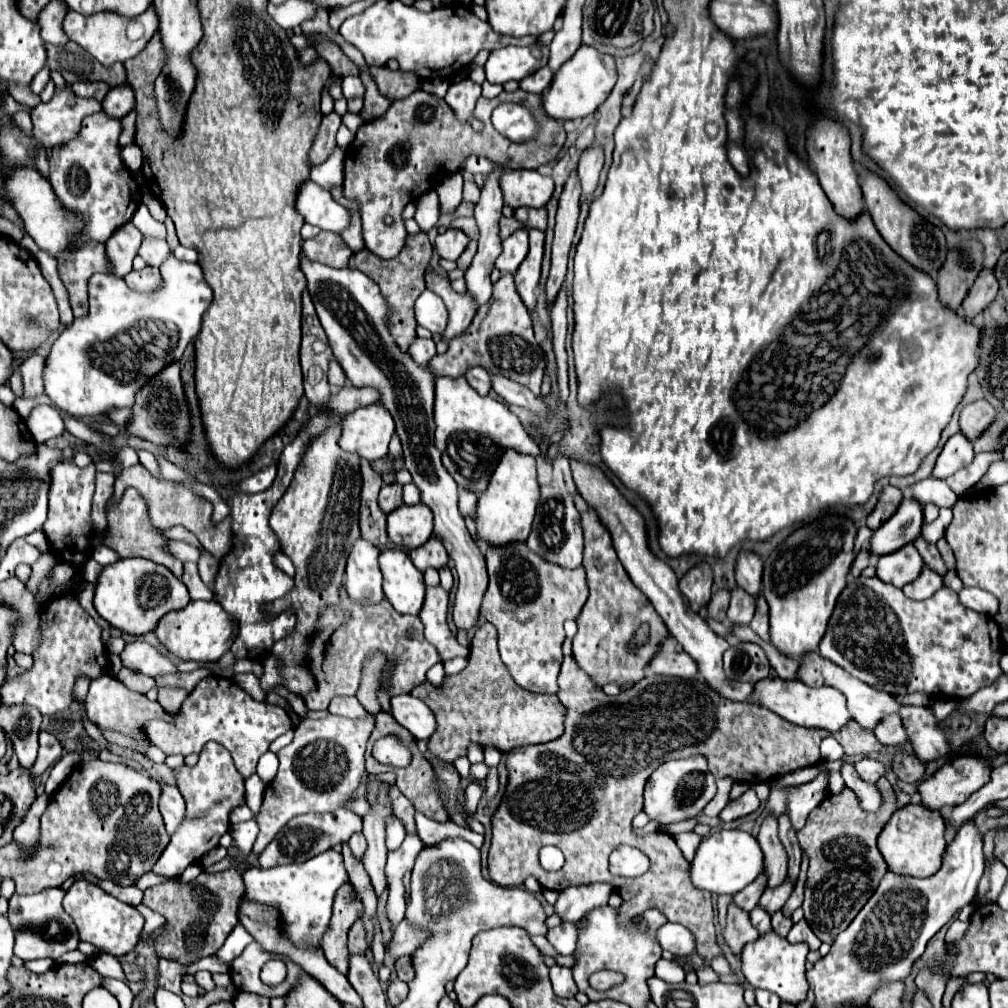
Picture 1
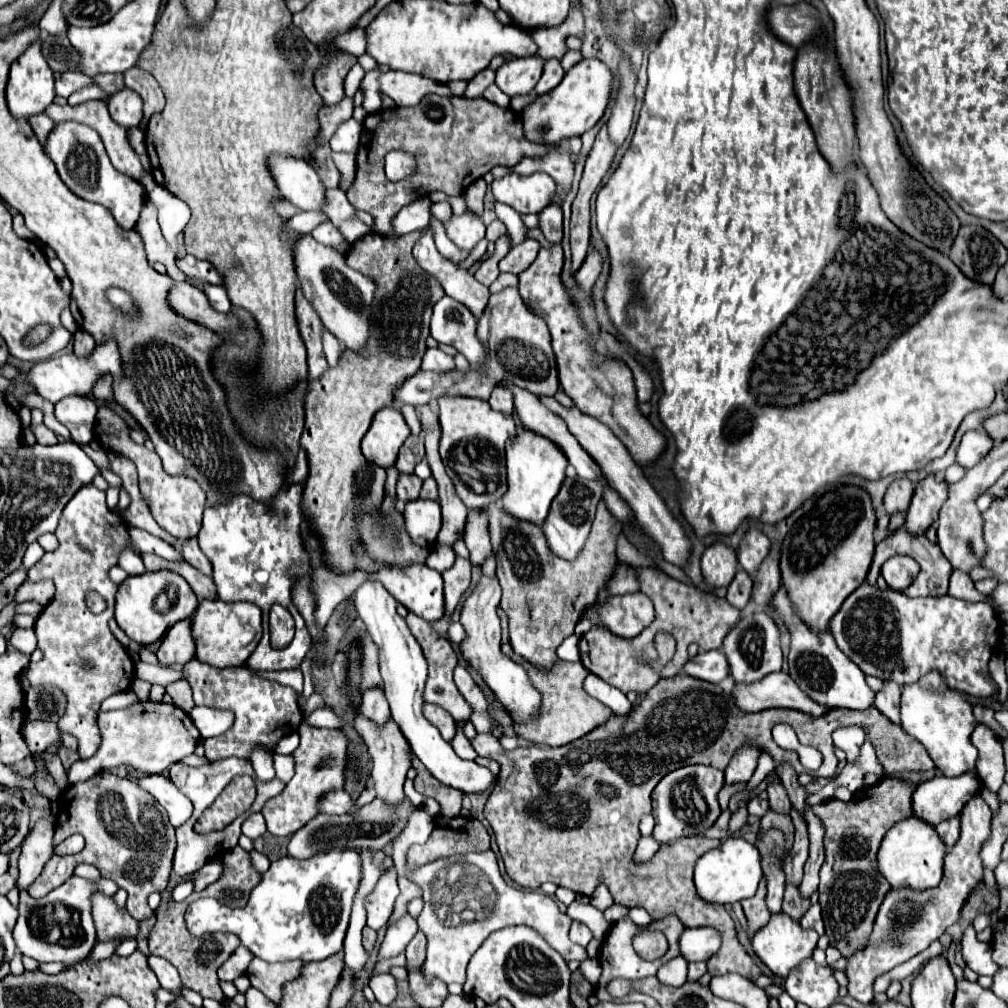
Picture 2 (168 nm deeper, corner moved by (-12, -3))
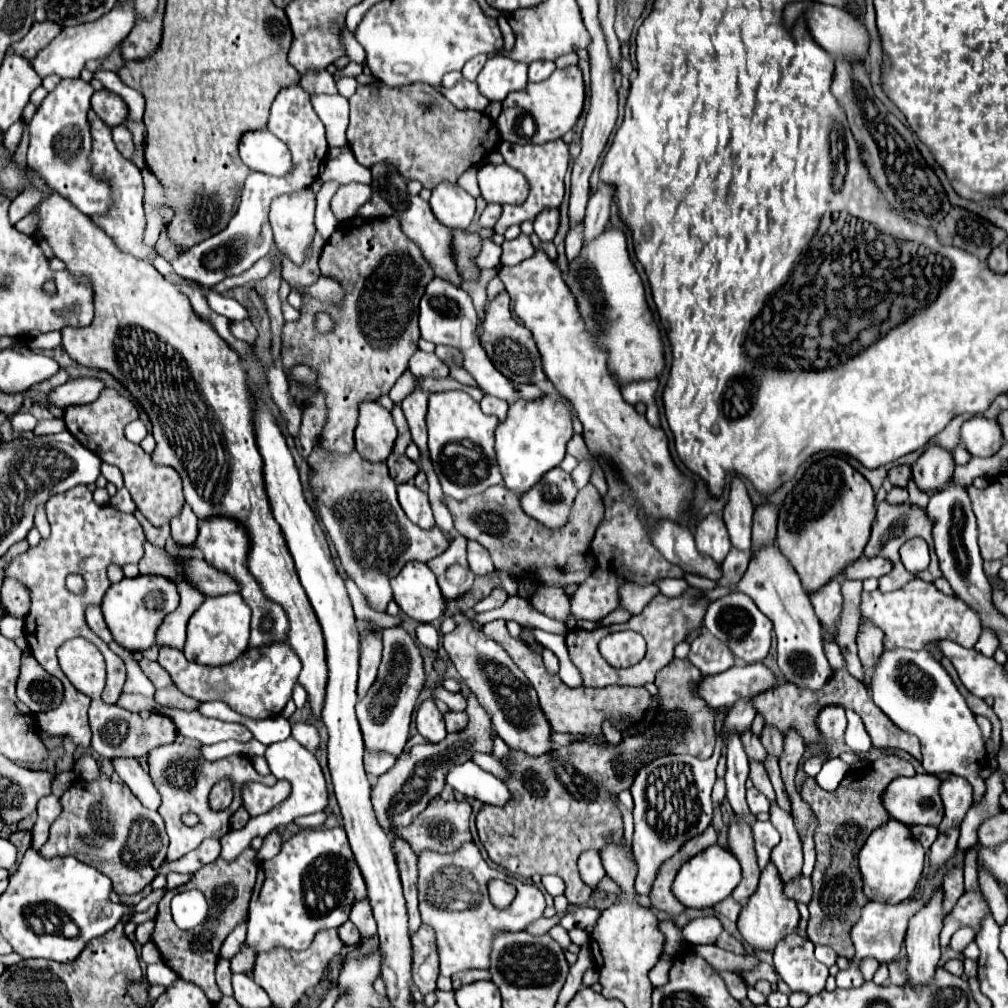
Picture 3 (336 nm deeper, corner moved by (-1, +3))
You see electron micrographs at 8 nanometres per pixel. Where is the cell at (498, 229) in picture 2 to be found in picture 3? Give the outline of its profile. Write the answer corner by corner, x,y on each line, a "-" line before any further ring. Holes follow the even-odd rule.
488,204
486,210
482,212
480,220
478,220
478,226
480,228
492,228
496,224
496,220
500,218
500,214
502,214
502,206
500,204

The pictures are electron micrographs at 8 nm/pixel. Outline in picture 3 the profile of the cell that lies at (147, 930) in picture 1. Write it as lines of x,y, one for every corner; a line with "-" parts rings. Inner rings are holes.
104,772
98,780
74,780
62,794
62,814
50,826
48,842
38,850
40,856
74,856
88,866
94,866
112,880
118,896
132,896
146,888
166,860
168,836
164,820
158,812
148,810
122,782
110,780
-
84,838
96,844
86,844

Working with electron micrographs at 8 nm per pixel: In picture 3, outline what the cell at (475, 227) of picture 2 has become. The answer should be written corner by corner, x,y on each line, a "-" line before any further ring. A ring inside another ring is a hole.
442,182
432,190
430,208
440,224
450,230
466,230
474,218
476,202
458,184

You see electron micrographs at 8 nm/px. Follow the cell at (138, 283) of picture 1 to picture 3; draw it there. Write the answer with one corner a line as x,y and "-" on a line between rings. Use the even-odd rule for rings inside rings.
242,320
242,322
232,322
230,324
230,332
234,338
242,340
242,342
254,342
256,340
256,328
252,326
250,320

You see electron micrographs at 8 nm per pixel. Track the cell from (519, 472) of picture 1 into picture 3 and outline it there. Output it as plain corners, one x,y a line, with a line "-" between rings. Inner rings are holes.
546,394
540,400
518,400
510,404
506,420
498,422
496,428
496,458
506,488
522,496
534,488
534,484
538,484
548,470
562,462
566,442
572,436
570,414
570,404
558,394

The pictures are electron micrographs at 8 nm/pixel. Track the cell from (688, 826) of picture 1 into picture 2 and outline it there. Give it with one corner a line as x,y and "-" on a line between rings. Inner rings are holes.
744,783
724,785
724,787
718,794
718,800
721,810
725,810
728,807
728,802
734,794
744,790
745,788
746,784

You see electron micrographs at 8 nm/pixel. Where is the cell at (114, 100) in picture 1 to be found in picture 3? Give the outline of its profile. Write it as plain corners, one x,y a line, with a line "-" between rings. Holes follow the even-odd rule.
106,88
100,90
100,92
94,92
94,96
92,96
92,110
110,128
120,126
126,120
126,116
128,116
126,102
118,94
114,94
114,92
106,90

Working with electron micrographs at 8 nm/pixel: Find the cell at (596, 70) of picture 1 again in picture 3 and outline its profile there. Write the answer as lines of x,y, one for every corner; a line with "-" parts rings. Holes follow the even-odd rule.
578,66
556,68
556,72
546,82
528,82
524,90
512,92
502,102
502,112
496,120
502,140
518,144
544,144
550,140
562,138
570,132
582,110
584,110
586,86
582,80
582,70

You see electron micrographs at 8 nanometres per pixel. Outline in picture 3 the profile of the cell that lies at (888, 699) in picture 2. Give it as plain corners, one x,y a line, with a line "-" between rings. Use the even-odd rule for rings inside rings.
862,622
860,624
860,630
858,630
858,654
860,654
860,662
862,662
862,668
864,668
864,684
866,688
870,688
870,678
874,676
874,668
876,668
876,662
878,658
882,656
884,648
882,648
882,630
876,628
874,624
870,622

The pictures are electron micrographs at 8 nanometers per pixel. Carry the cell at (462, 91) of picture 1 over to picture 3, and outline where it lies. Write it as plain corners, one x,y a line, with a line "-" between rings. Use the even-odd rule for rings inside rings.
480,54
480,56
476,56
476,58
472,58
472,60
468,60
466,64
464,64
464,68
462,68
462,74
464,74
464,78
466,80
476,80
478,78
478,74
480,74
480,68
486,64
486,56
484,54

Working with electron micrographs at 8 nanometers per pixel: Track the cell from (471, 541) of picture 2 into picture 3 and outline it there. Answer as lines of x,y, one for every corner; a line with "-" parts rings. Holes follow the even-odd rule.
468,542
468,564
470,564
470,570
480,576
494,572
490,554
478,542

